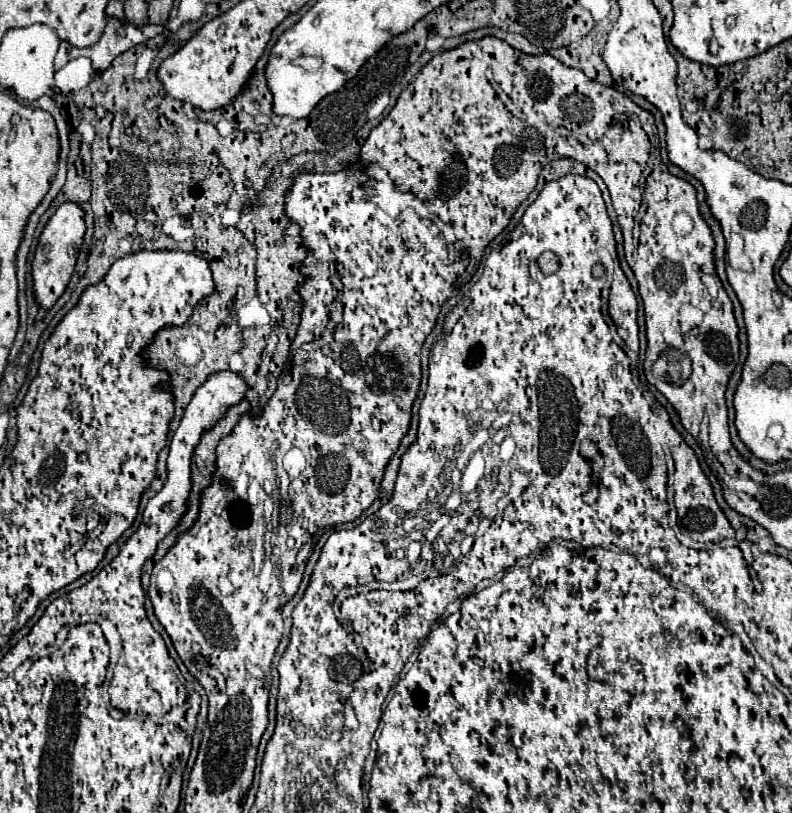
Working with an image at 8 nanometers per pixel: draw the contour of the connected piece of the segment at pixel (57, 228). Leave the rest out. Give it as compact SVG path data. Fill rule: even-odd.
M67 201L67 203L59 205L59 209L55 211L55 215L45 225L45 229L43 229L41 237L39 237L35 259L33 259L35 297L37 297L37 303L43 309L53 307L55 301L67 289L67 283L69 283L69 279L73 275L73 269L75 269L75 261L77 261L79 249L83 245L85 229L87 229L85 227L85 211L75 201Z

